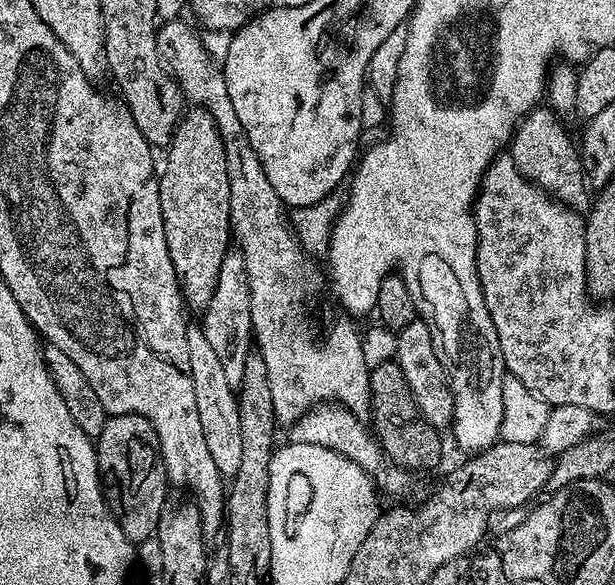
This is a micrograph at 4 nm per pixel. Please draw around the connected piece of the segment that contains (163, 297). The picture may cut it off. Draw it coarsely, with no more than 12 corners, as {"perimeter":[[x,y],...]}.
{"perimeter":[[159,186],[131,191],[107,274],[147,348],[191,373],[187,307]]}

